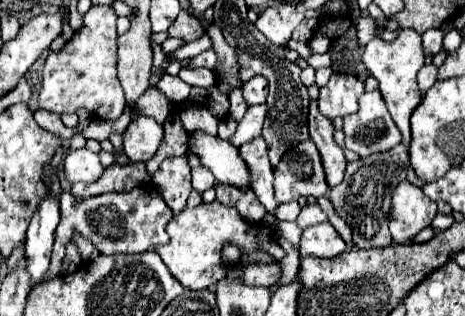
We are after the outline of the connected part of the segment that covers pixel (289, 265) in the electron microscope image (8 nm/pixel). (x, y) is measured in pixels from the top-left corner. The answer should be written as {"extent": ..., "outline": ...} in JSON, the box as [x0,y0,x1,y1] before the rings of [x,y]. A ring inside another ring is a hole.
{"extent":[269,230,301,292],"outline":[[[277,230],[277,244],[285,250],[283,260],[279,262],[281,268],[283,268],[283,274],[281,274],[281,282],[269,288],[271,292],[275,292],[281,284],[287,284],[287,282],[291,282],[291,280],[297,278],[297,272],[299,272],[299,260],[301,260],[301,256],[299,256],[299,248],[293,246],[289,240],[285,240],[285,238],[281,236],[279,230]]]}

